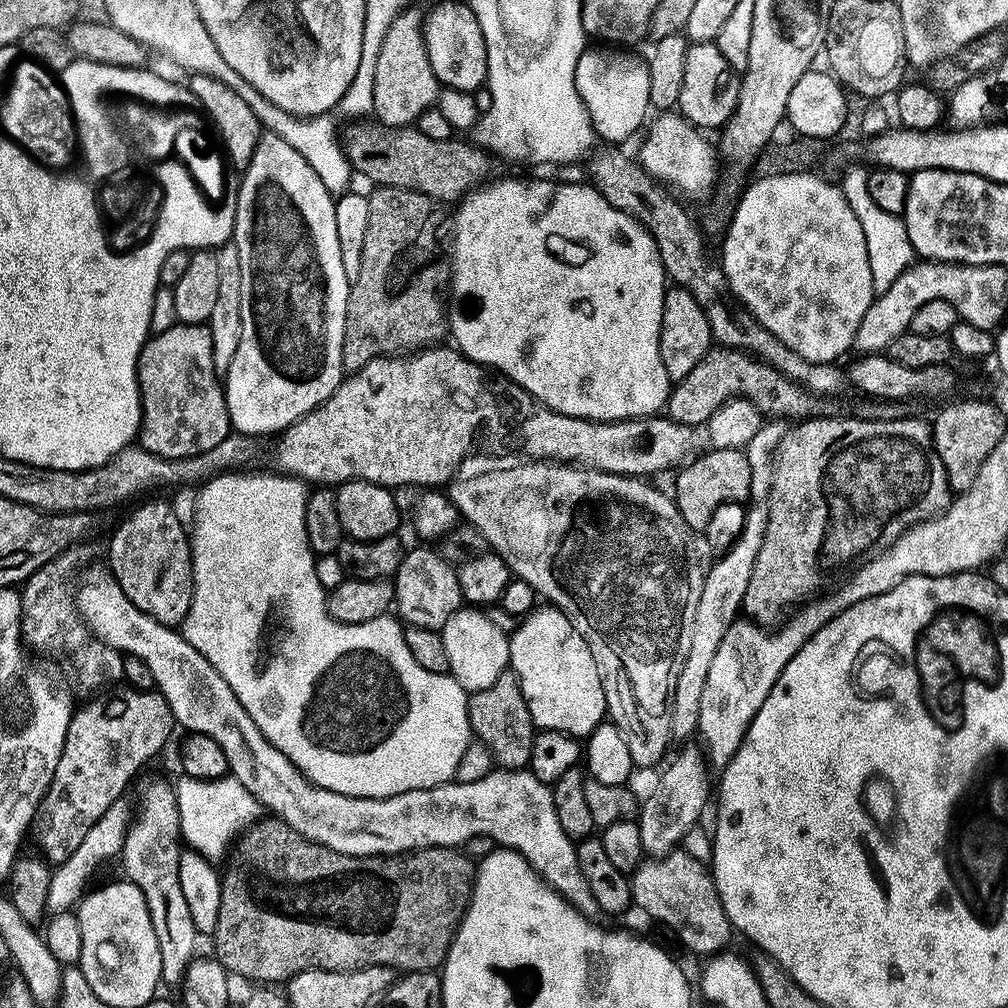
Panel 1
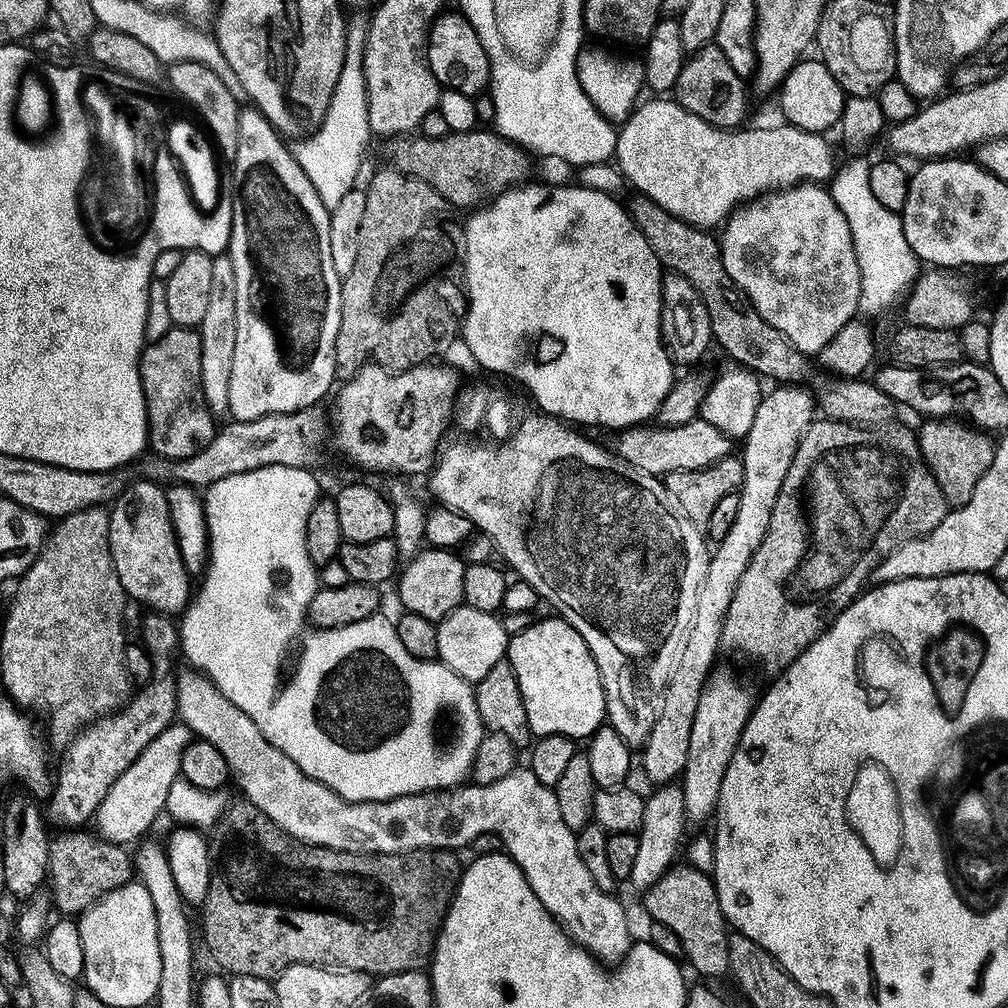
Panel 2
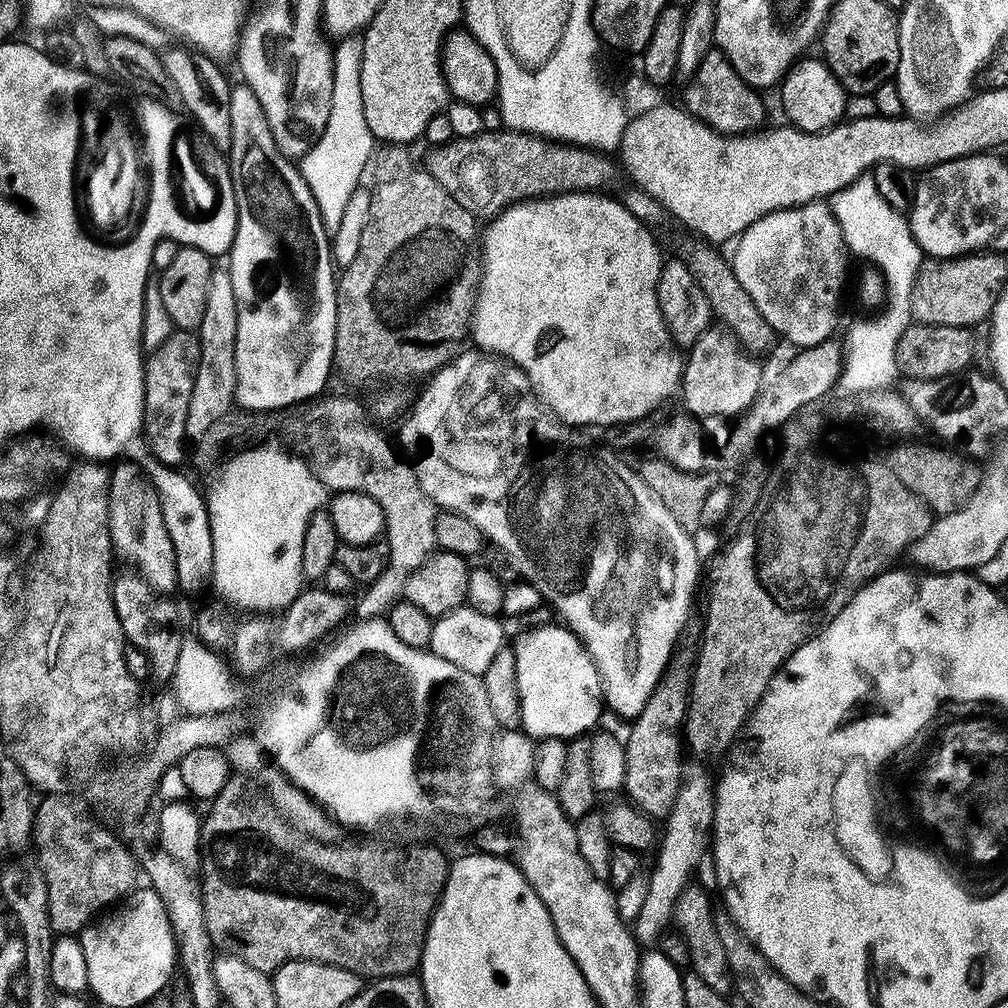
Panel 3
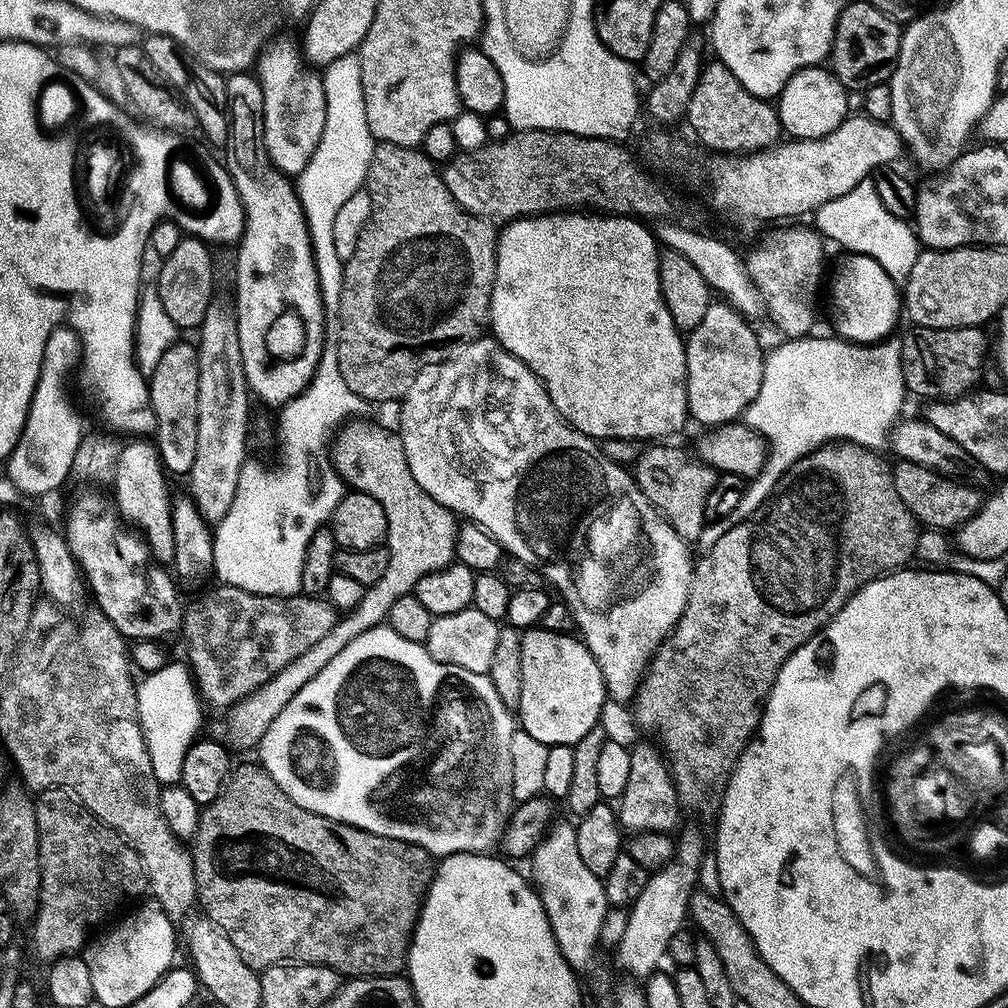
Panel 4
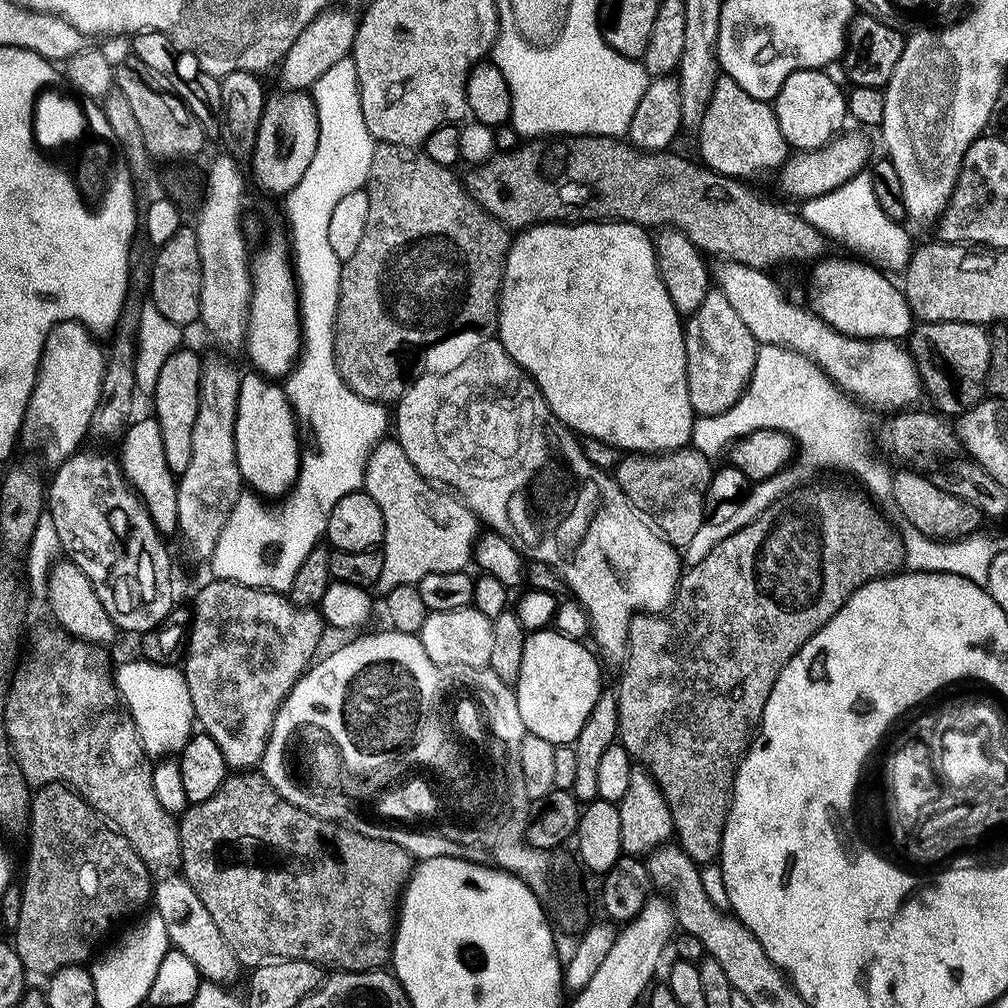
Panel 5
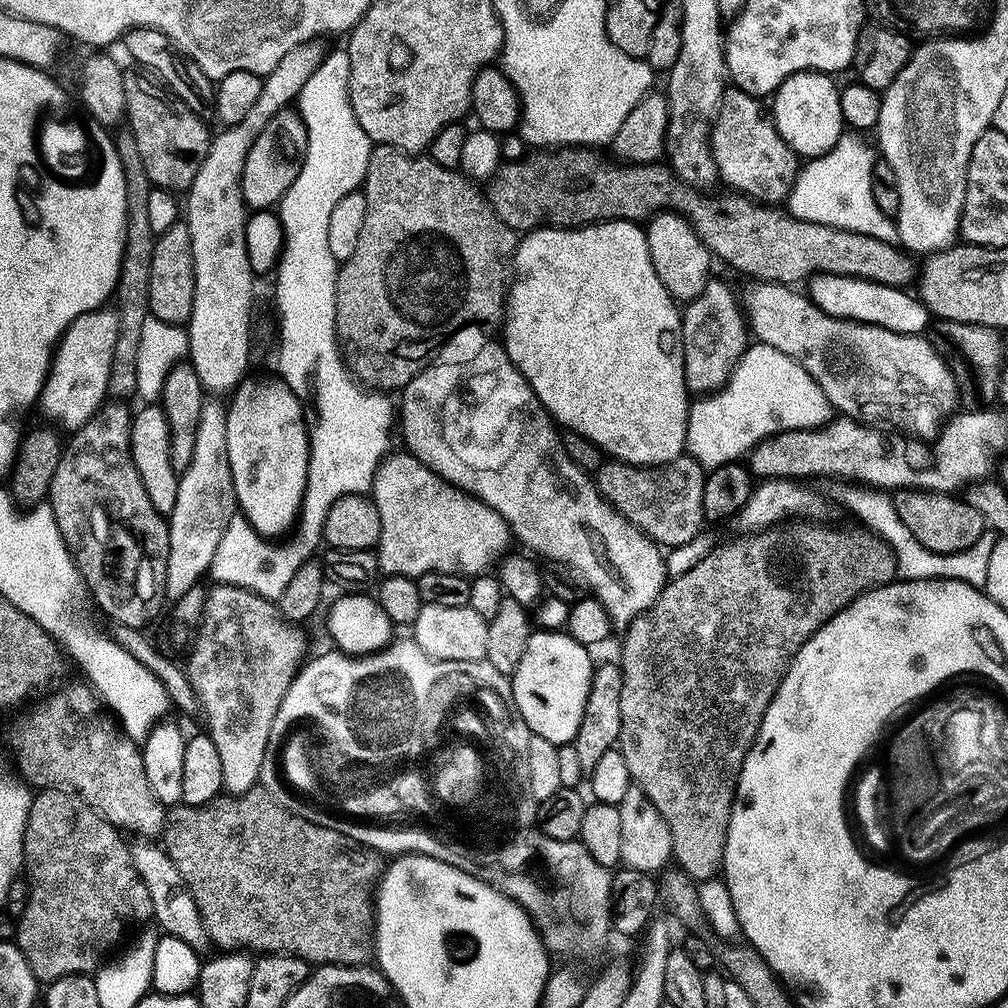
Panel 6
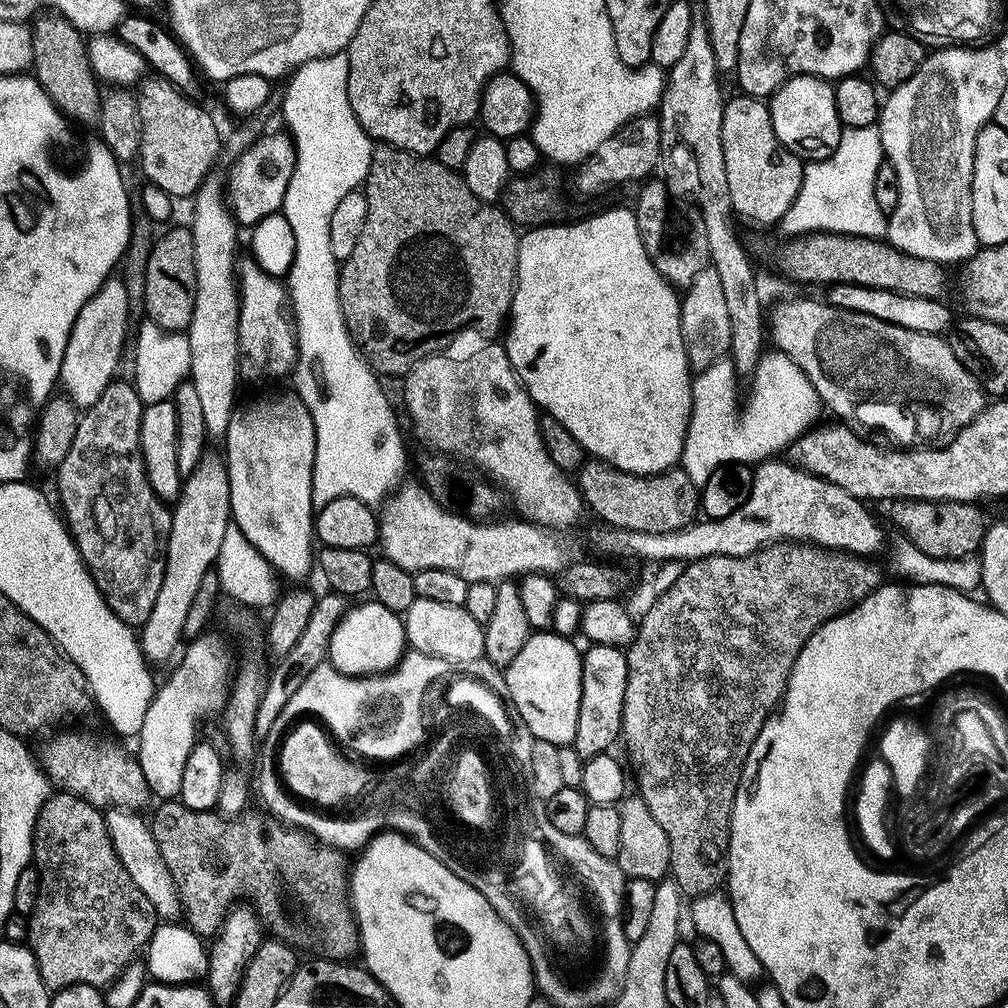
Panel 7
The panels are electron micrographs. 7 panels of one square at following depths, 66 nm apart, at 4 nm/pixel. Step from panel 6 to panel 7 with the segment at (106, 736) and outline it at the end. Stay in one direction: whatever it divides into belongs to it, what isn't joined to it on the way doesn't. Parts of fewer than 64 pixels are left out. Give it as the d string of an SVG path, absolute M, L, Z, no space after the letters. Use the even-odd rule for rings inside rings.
M60 730L55 733L56 736L53 738L53 740L48 740L44 744L44 749L41 750L41 752L38 752L38 759L40 762L40 767L44 769L45 774L48 776L49 781L57 789L69 792L70 794L74 794L78 798L82 798L86 802L90 802L95 808L99 808L101 810L107 810L111 807L114 808L130 808L133 810L140 810L143 809L143 804L147 802L147 800L150 800L150 793L148 790L148 783L146 782L146 774L142 774L142 766L140 765L139 759L135 755L132 756L130 753L127 752L126 749L123 748L122 745L120 744L115 744L120 743L117 742L115 739L112 740L103 740L102 737L100 736L91 736L90 733L88 732L64 732L68 730Z

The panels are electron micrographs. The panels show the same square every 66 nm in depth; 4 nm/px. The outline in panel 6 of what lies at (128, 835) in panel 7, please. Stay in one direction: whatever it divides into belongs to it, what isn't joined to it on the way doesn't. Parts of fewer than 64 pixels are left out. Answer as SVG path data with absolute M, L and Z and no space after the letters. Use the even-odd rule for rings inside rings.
M140 838L137 841L137 844L131 845L132 861L142 882L146 882L146 890L150 890L152 920L160 923L159 931L163 935L181 939L186 946L195 950L209 947L210 941L206 934L206 926L202 926L200 911L190 890L184 885L182 874L178 874L178 866L174 866L174 862L159 843L148 838Z

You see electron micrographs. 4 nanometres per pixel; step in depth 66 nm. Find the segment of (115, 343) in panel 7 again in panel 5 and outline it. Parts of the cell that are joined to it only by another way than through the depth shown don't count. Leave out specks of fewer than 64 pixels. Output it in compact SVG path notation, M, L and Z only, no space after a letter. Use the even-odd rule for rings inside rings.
M64 320L56 324L47 335L40 355L39 370L36 372L34 390L24 411L23 426L19 439L21 445L40 451L43 460L50 468L57 468L83 445L81 444L91 431L94 410L101 396L101 384L107 364L106 354L101 350L97 340L85 327L76 320Z

